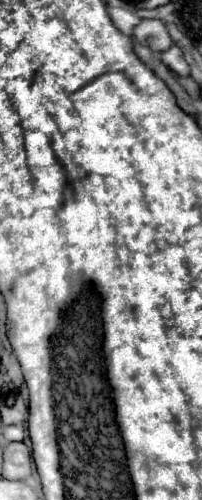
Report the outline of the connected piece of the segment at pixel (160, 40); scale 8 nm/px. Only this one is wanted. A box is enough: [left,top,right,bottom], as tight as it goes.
[134,19,172,53]

